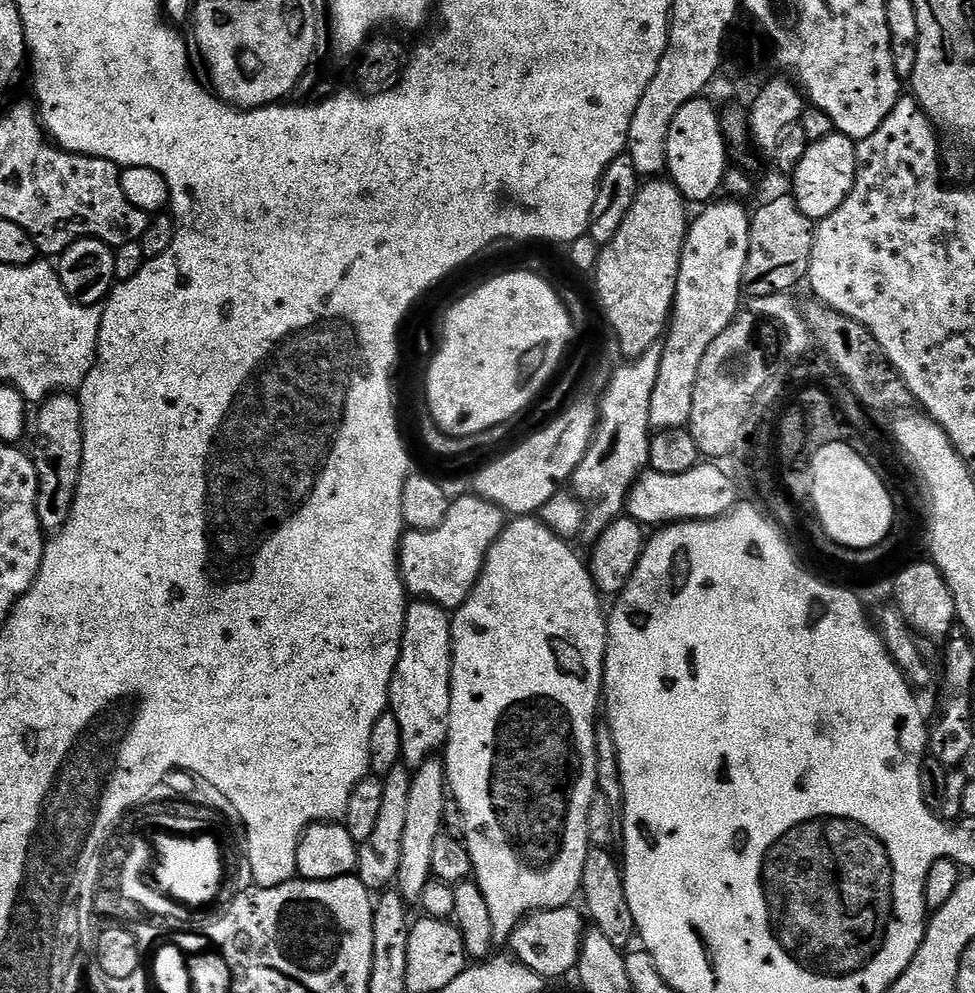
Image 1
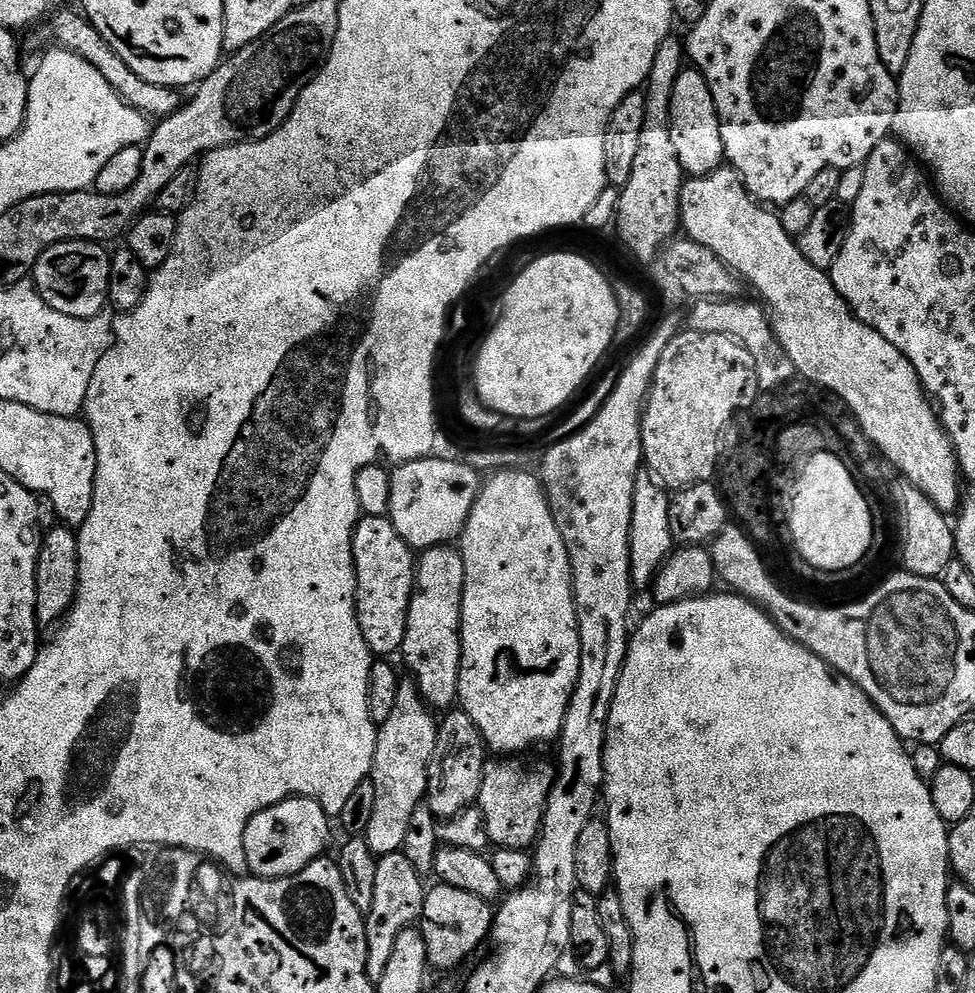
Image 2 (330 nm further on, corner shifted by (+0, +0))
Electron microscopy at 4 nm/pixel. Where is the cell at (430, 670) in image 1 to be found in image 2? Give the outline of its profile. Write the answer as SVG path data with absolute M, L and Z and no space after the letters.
M401 679L394 710L376 734L376 749L370 777L374 786L374 811L364 839L379 858L403 849L406 834L416 809L428 795L430 758L434 758L434 746L438 742L438 720L433 709L421 698L416 681Z

